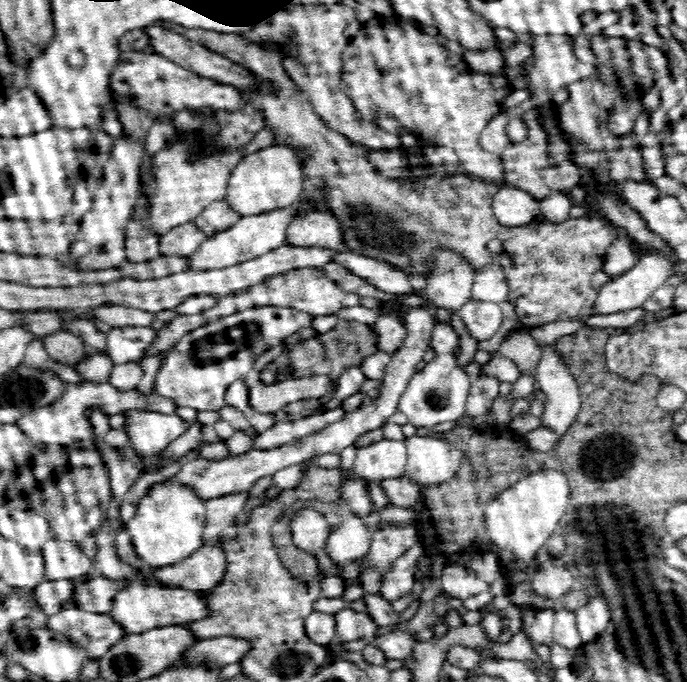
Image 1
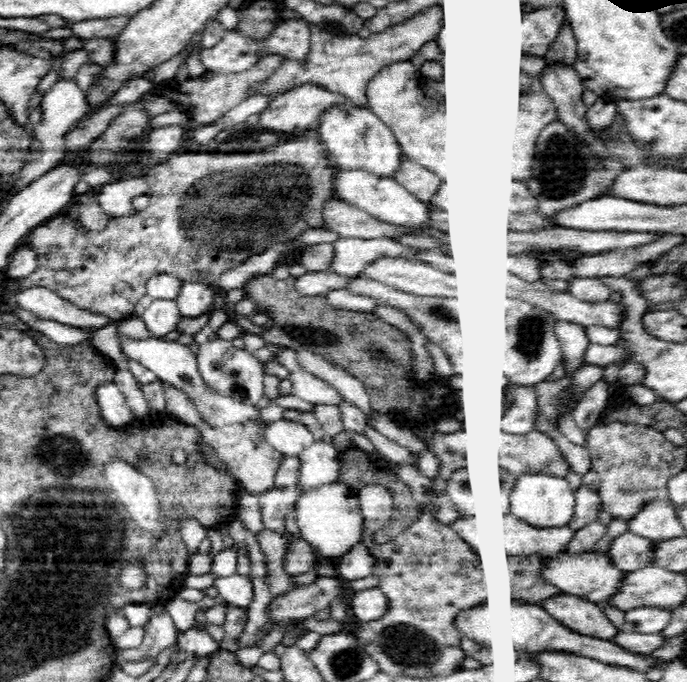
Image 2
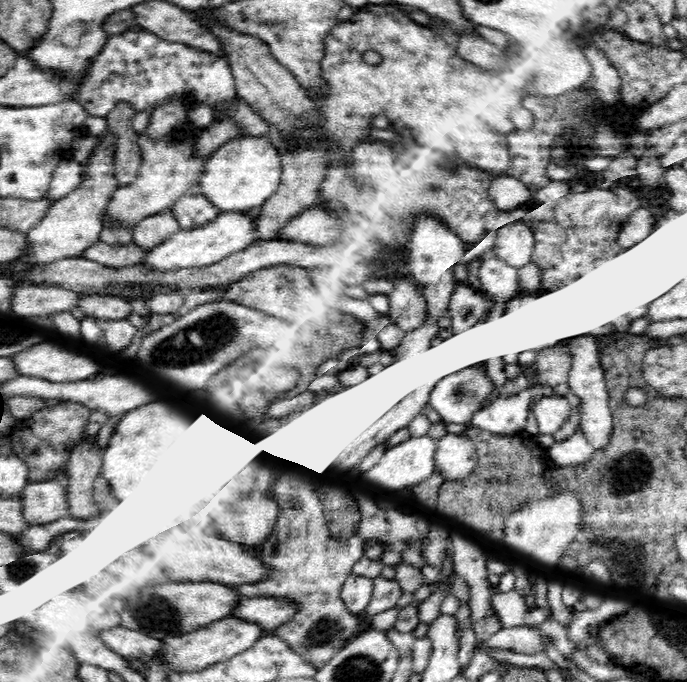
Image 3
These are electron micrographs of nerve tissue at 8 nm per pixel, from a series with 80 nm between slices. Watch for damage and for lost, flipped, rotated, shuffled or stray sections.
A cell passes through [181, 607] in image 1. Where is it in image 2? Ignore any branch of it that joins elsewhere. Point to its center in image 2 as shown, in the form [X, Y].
[591, 577]

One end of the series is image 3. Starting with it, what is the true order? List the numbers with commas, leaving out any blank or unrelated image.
3, 1, 2

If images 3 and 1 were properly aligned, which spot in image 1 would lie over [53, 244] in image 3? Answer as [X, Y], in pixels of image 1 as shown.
[78, 270]

